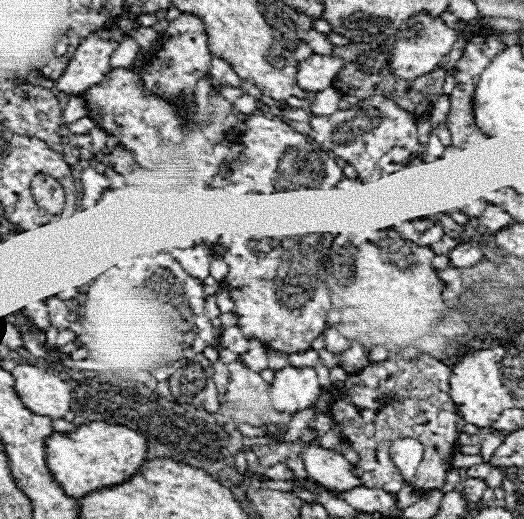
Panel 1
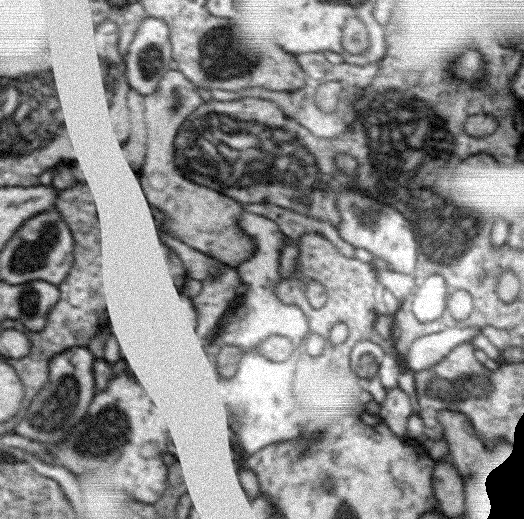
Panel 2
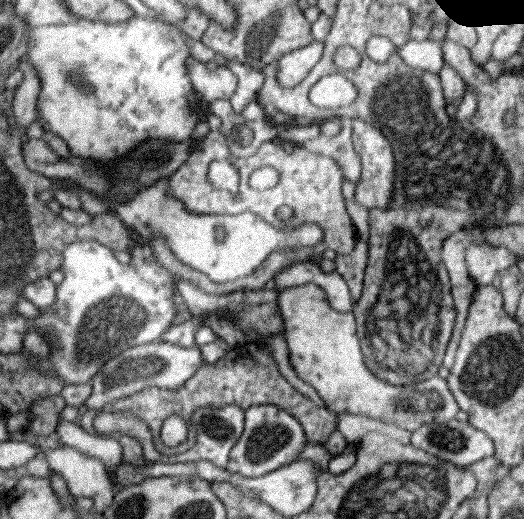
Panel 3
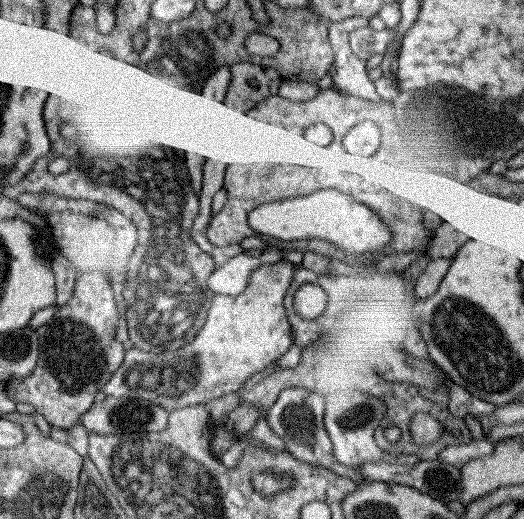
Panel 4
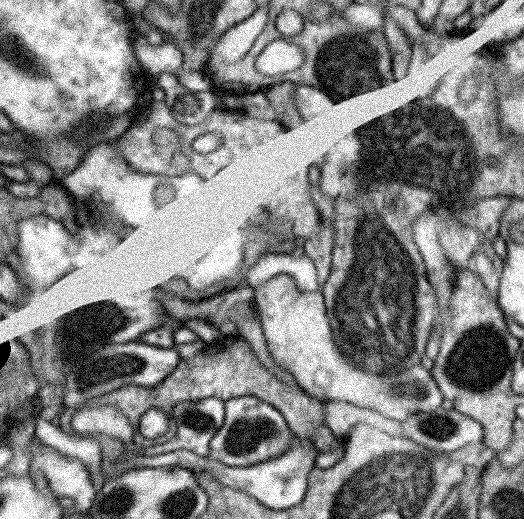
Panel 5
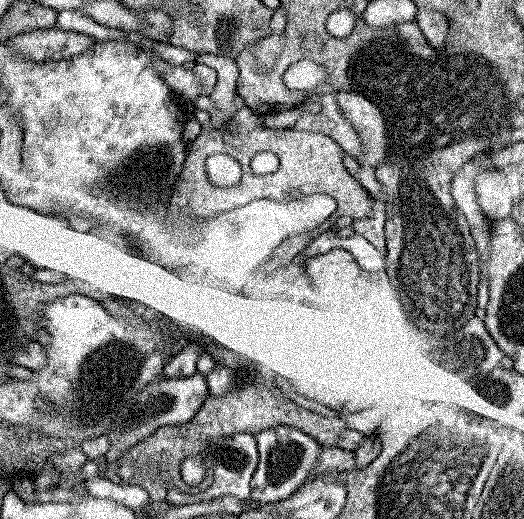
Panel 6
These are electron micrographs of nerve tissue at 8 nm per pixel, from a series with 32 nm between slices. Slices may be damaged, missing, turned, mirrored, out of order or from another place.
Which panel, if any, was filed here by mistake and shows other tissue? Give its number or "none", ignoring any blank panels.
1

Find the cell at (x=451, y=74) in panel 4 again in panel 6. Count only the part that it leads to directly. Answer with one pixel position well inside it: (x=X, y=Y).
(x=84, y=118)

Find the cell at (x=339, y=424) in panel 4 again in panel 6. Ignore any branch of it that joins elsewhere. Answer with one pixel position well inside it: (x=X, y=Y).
(x=233, y=461)

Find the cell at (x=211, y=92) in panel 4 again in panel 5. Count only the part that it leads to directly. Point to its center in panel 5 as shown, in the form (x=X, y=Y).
(x=341, y=174)

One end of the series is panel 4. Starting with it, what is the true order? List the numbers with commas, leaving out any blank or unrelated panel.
4, 6, 3, 5, 2

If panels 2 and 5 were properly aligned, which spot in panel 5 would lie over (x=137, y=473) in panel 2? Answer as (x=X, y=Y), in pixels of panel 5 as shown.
(x=48, y=252)

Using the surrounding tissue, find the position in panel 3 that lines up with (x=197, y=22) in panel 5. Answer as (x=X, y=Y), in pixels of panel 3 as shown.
(x=254, y=47)

